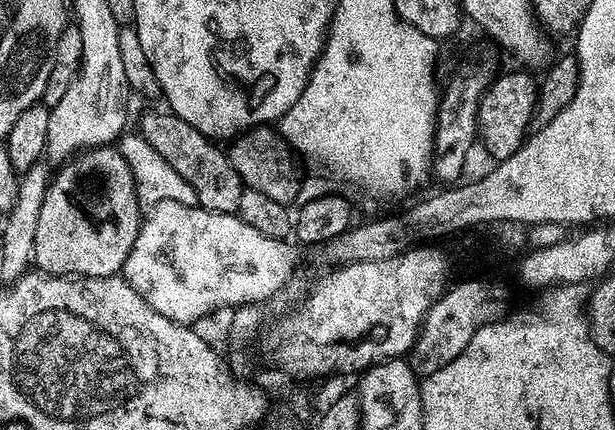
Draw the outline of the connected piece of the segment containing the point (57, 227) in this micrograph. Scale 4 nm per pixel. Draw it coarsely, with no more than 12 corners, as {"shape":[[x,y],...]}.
{"shape":[[114,146],[65,161],[37,271],[119,275],[143,219]]}

